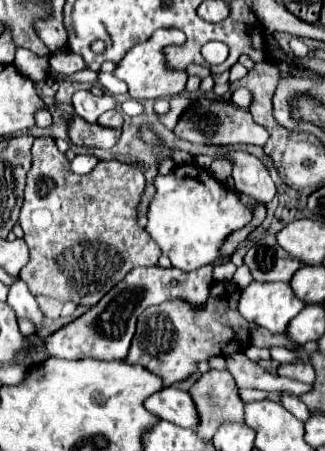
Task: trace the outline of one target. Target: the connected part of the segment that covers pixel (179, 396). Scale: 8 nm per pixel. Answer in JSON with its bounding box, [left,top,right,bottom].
[145,387,197,427]

